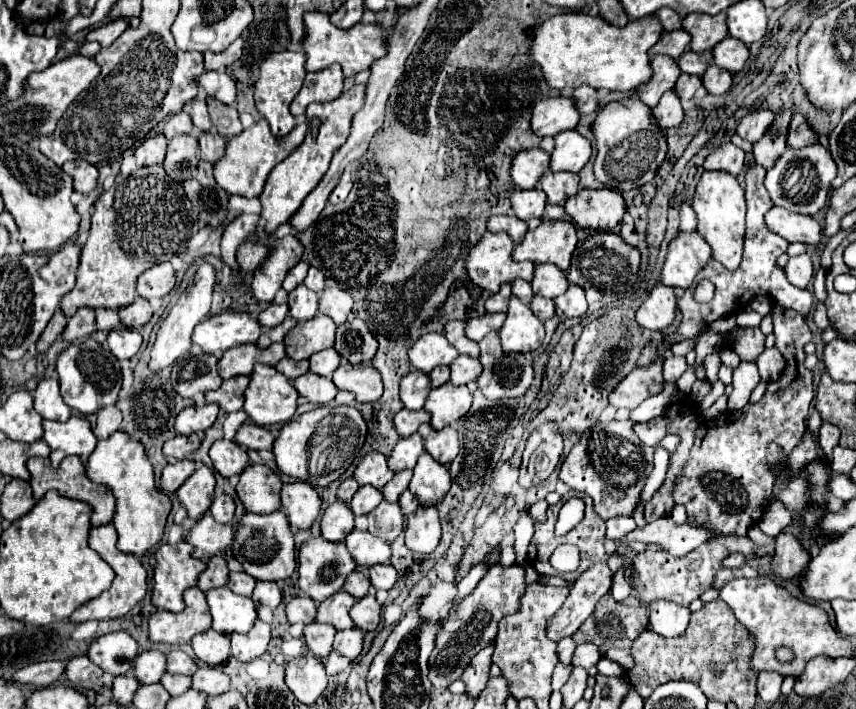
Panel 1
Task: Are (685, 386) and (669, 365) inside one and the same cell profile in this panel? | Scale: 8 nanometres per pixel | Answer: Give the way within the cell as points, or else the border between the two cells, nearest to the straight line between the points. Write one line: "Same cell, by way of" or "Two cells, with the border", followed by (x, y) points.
Two cells, with the border (676, 383), (678, 381), (678, 378), (680, 378), (680, 376), (684, 374), (684, 372), (688, 369), (689, 366)

